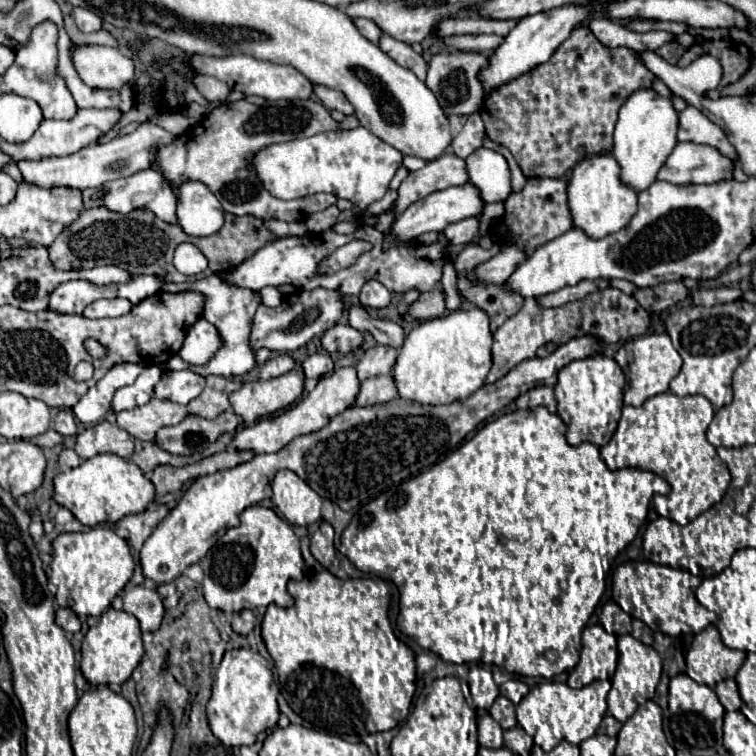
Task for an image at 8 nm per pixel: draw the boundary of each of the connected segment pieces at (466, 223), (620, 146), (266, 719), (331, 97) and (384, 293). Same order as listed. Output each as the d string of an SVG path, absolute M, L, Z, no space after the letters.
M470 217L470 219L464 219L464 221L458 221L458 223L452 223L444 229L444 235L448 237L448 241L452 245L464 245L464 243L470 243L470 241L476 241L478 239L478 225L480 225L480 219L478 217Z
M638 89L632 93L620 109L620 117L614 131L614 157L622 167L622 181L636 191L648 189L656 181L660 165L672 153L678 131L678 111L672 105L672 97L662 97L654 89Z
M232 649L224 655L216 671L212 697L206 705L210 729L224 745L228 747L252 745L258 733L276 727L280 711L278 711L276 691L272 683L274 683L274 677L268 667L268 661L258 651Z
M314 85L314 93L318 95L318 99L328 109L338 109L344 115L352 115L354 113L354 107L350 105L350 101L344 97L342 91L336 91L336 89L330 89L330 87L324 87L324 85Z
M376 279L368 281L362 287L362 293L360 293L360 303L364 307L370 307L370 309L388 307L390 305L390 299L392 299L392 293L380 281L376 281Z

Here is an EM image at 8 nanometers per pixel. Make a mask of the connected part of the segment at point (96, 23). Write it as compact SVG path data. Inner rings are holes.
M76 7L76 9L74 9L74 21L76 21L78 29L84 31L84 33L92 33L92 31L102 29L102 21L100 21L100 17L98 17L96 13L88 11L88 9L80 9L80 7Z

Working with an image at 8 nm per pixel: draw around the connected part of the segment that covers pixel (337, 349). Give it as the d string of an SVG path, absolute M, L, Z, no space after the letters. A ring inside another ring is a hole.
M334 325L330 327L328 331L324 331L322 335L322 347L328 351L328 353L350 353L352 349L360 347L362 345L362 333L352 329L350 325Z

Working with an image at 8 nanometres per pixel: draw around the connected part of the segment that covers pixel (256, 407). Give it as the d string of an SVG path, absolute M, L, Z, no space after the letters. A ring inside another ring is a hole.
M286 373L268 381L248 381L238 391L230 393L230 405L248 425L256 423L262 415L276 413L294 403L304 391L304 375Z

